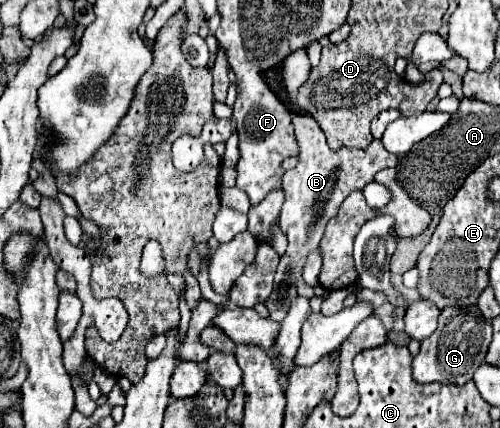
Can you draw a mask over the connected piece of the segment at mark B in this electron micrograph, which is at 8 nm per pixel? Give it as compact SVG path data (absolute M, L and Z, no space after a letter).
M294 115L292 117L294 129L296 129L296 141L300 147L300 161L294 169L284 173L282 185L286 193L286 201L280 211L280 229L288 237L288 249L280 257L280 265L274 277L274 291L266 299L266 307L270 311L270 319L280 323L292 299L296 293L296 279L302 275L304 261L310 251L314 251L320 245L322 233L326 223L338 213L342 201L356 189L364 189L366 183L374 179L374 175L380 169L396 167L396 155L388 153L380 139L372 139L372 143L366 149L350 149L342 147L338 151L332 151L326 143L326 137L320 129L320 125L314 121L312 115Z

